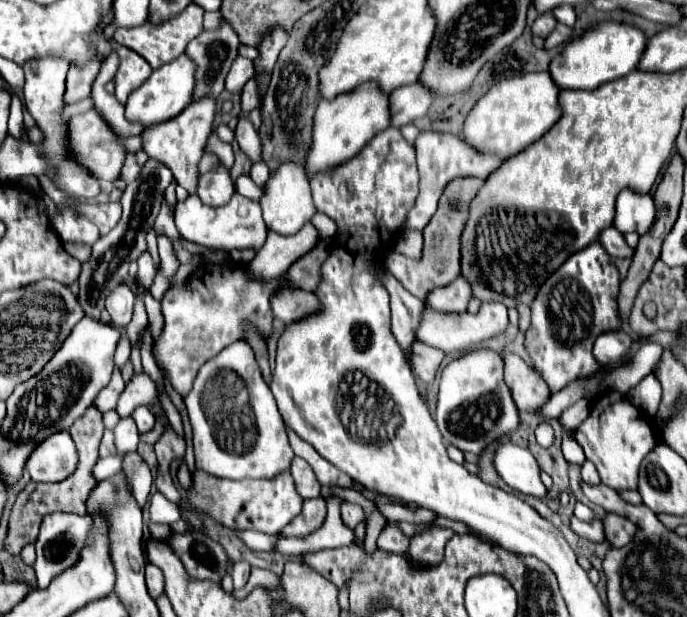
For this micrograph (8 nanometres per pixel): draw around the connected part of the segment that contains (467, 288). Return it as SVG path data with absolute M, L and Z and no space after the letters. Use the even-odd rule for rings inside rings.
M459 276L449 286L431 290L425 304L433 306L433 310L437 312L465 312L471 298L473 298L471 284L467 282L467 278Z

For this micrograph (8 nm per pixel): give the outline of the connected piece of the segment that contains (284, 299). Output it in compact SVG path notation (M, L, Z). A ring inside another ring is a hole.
M289 288L281 290L281 294L273 298L271 306L273 306L275 318L283 320L285 324L299 322L309 314L315 314L321 310L321 302L317 300L315 294L305 290L289 290Z

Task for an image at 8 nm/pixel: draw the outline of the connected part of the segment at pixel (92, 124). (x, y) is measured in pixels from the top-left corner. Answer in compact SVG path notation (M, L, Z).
M89 110L85 114L79 114L79 116L71 118L69 146L73 150L73 158L77 158L77 162L81 162L85 168L89 168L89 172L93 176L97 176L99 180L115 182L119 178L123 162L127 158L125 140L111 130L111 126L99 116L97 110Z

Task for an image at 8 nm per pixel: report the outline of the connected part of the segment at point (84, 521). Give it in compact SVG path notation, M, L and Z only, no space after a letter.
M57 512L57 514L47 514L43 518L39 536L35 540L37 560L35 560L33 568L35 568L35 576L37 576L37 588L47 588L49 582L57 574L61 574L63 570L67 570L69 566L73 566L77 562L89 530L91 530L91 518L89 516L75 516L75 514Z

